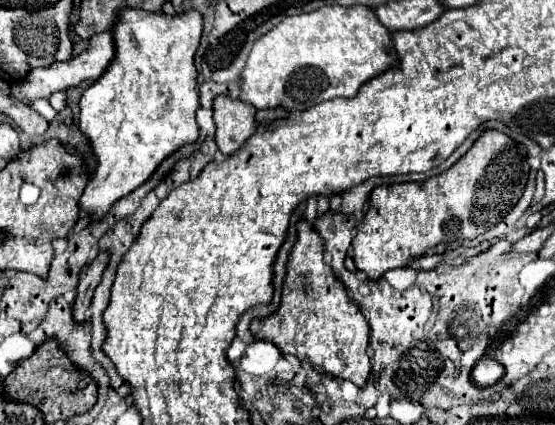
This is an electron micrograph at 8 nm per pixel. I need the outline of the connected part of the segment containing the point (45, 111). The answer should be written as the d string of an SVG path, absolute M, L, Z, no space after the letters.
M38 98L38 100L32 100L30 102L30 108L34 110L34 112L38 112L42 118L46 118L46 120L52 120L54 116L56 116L56 110L48 104L48 100L44 100L44 98Z

